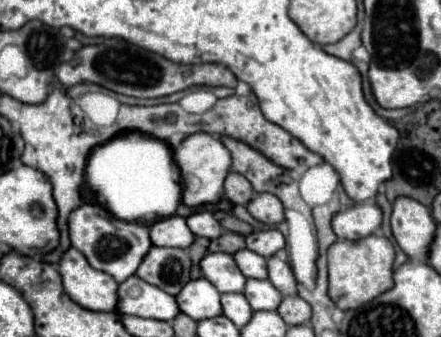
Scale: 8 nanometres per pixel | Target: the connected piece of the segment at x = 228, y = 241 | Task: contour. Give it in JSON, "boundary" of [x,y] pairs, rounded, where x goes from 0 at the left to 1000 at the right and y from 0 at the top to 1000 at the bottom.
{"boundary":[[[503,691],[494,709],[481,709],[476,715],[476,733],[472,745],[503,745],[503,751],[535,751],[544,739],[553,739],[553,703],[540,697],[540,691]]]}

